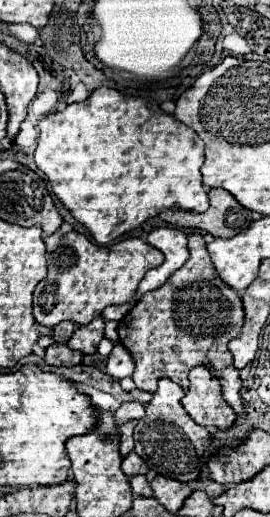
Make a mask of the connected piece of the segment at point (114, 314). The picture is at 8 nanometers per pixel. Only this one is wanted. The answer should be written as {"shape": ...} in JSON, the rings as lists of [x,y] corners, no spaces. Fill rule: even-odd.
{"shape":[[[134,305],[107,306],[102,313],[103,319],[120,321],[133,308]]]}

